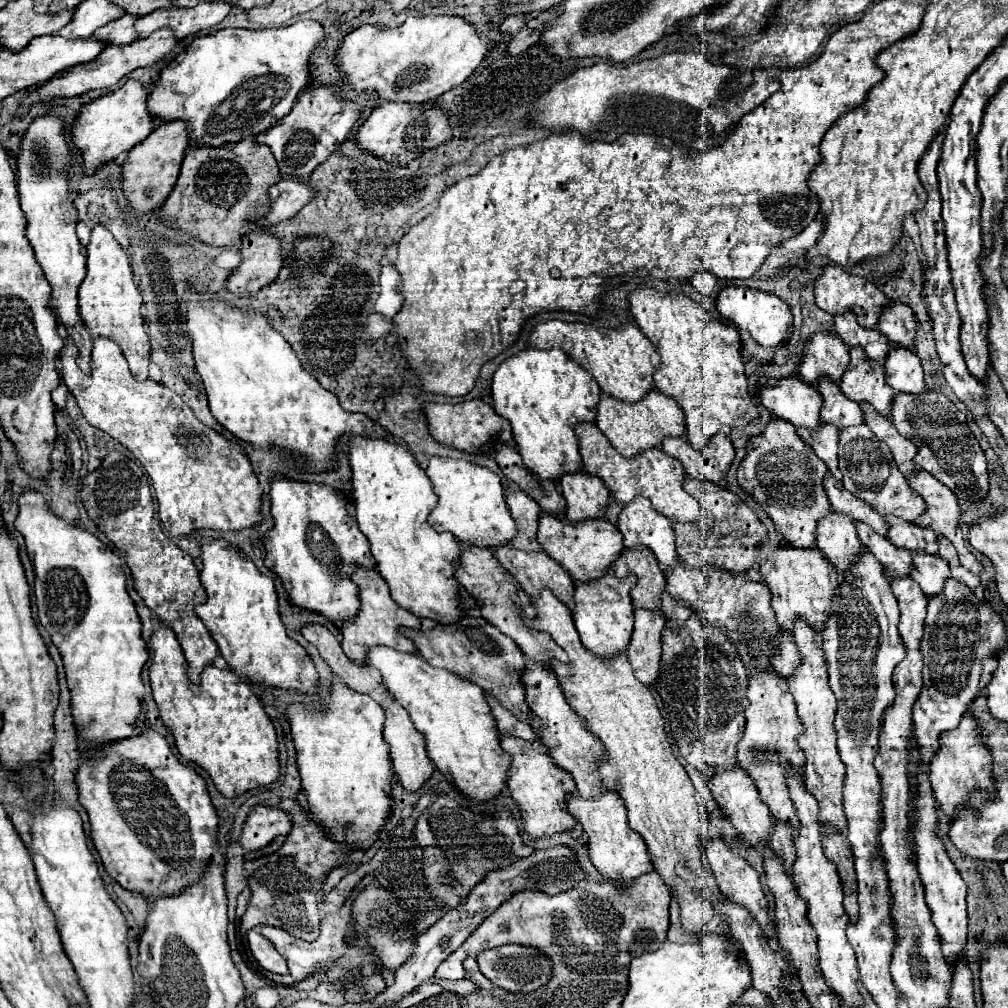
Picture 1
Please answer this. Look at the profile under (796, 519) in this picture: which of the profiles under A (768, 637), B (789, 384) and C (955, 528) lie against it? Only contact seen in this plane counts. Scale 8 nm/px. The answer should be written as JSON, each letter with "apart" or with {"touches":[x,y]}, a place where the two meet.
{"A":"apart","B":{"touches":[785,422]},"C":"apart"}

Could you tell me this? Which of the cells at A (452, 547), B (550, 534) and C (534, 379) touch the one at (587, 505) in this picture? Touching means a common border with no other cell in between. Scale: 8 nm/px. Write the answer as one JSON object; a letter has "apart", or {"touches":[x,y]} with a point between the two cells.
{"A":"apart","B":{"touches":[582,521]},"C":{"touches":[569,473]}}

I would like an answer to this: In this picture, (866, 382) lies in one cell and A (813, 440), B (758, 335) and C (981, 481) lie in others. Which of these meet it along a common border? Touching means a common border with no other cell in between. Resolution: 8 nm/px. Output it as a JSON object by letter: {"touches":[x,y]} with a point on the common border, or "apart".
{"A":"apart","B":"apart","C":{"touches":[891,404]}}

